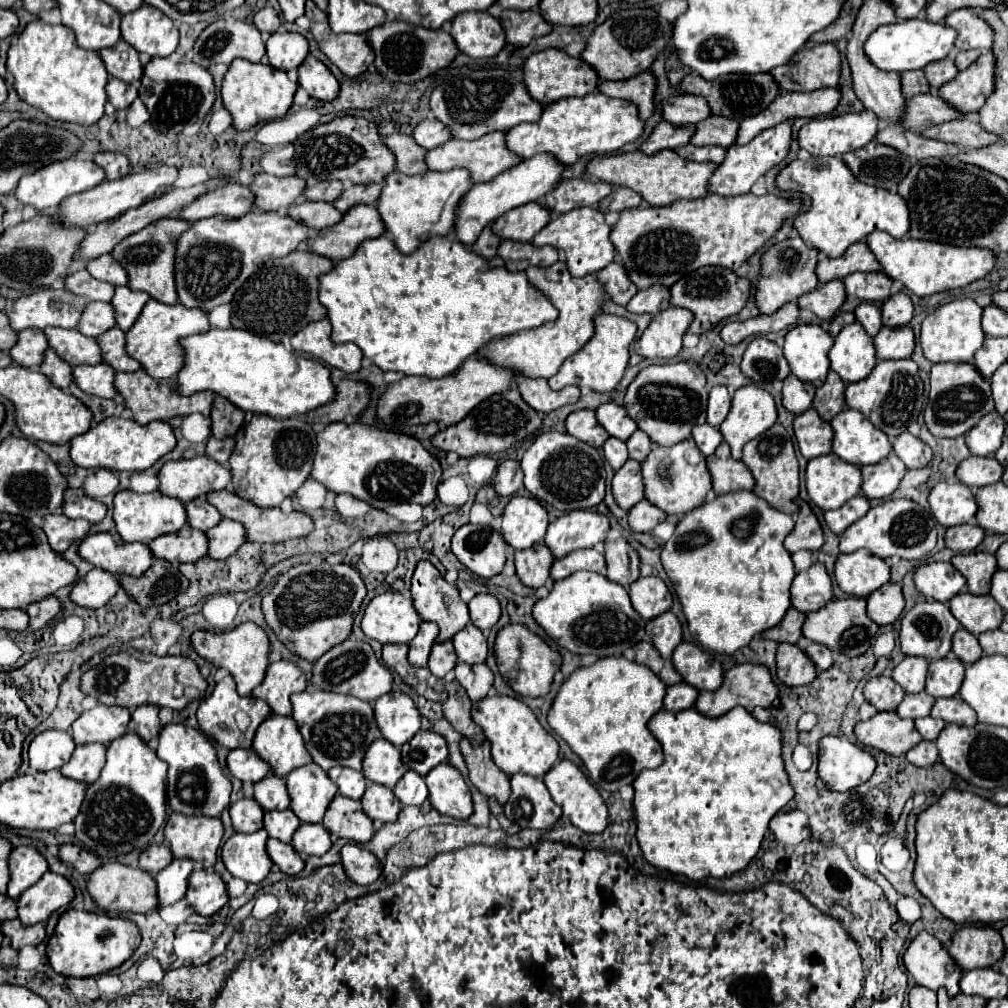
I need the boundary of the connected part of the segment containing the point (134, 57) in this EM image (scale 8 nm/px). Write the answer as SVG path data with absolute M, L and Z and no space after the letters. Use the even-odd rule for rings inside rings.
M119 40L115 46L103 48L99 54L101 54L101 60L103 60L107 72L113 78L119 78L119 80L131 84L143 76L143 66L139 62L139 54L127 42Z

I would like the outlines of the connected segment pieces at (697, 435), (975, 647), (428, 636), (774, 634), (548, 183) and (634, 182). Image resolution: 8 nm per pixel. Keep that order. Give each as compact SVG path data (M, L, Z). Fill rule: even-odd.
M701 424L701 426L695 426L695 428L693 428L693 440L695 440L697 448L699 448L705 456L709 456L709 454L713 454L715 448L721 444L723 436L721 436L721 432L719 432L717 428L713 428L713 426L709 426L709 424Z
M963 628L957 630L957 634L953 636L953 648L951 650L963 664L973 664L983 656L983 650L981 650L977 638Z
M421 622L417 636L409 642L409 662L413 662L413 666L427 666L427 658L437 632L439 630L433 622Z
M789 608L787 614L783 616L783 620L765 630L761 636L767 638L767 640L773 640L773 642L789 642L789 644L797 644L797 640L803 636L801 634L801 628L803 628L803 622L805 622L805 614L795 610L795 608Z
M537 154L537 158L523 160L521 164L517 164L517 168L515 166L509 168L507 172L499 174L491 182L475 184L473 190L469 190L469 194L461 200L461 206L457 208L457 222L455 222L453 232L457 234L459 242L463 242L467 248L471 248L475 244L477 236L481 234L481 230L489 222L493 222L495 218L499 218L501 214L505 214L511 208L541 200L547 192L551 192L563 180L563 172L565 172L565 164L557 162L557 158L553 158L553 154Z
M661 150L655 156L647 156L643 152L627 152L627 154L609 154L609 156L595 156L587 164L587 174L595 176L597 180L633 188L643 196L643 200L651 206L671 206L675 200L697 200L709 194L709 178L713 176L717 164L713 162L693 162L681 158L675 150Z

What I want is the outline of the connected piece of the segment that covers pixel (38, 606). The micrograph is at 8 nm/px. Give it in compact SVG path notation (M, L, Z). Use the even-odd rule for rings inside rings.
M49 596L49 598L41 600L41 602L35 602L33 606L27 608L27 614L31 618L29 628L31 630L43 628L43 624L49 624L59 612L61 612L61 602L55 596Z

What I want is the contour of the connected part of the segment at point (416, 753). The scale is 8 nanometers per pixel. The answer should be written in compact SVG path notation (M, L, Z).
M421 730L401 746L401 758L409 770L427 776L437 764L447 760L447 742L433 730Z

